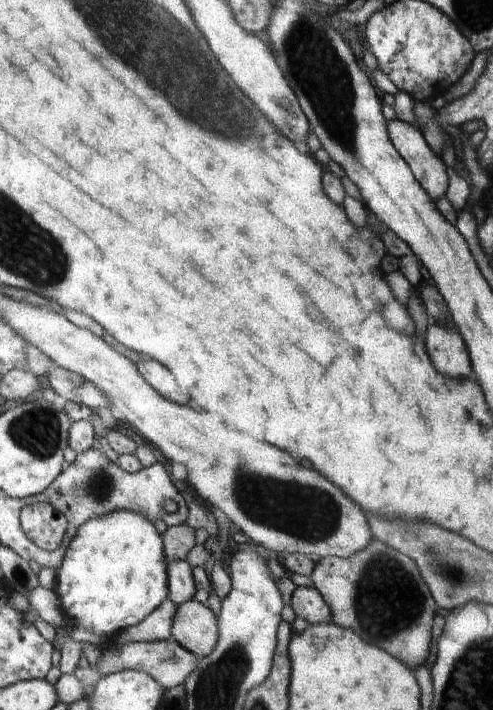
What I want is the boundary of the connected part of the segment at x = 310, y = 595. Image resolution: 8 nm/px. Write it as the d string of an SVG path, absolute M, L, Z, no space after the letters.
M297 587L292 594L292 609L296 617L303 618L310 625L331 622L331 607L324 600L319 589Z

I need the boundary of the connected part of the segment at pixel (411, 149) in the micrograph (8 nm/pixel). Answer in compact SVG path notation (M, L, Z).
M388 120L388 132L392 144L407 159L416 180L436 202L444 198L448 190L448 160L434 153L422 133L410 122Z

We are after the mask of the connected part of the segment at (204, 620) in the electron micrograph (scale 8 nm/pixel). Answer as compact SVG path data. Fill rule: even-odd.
M195 599L177 606L171 638L196 658L211 655L219 643L219 619L208 606Z

